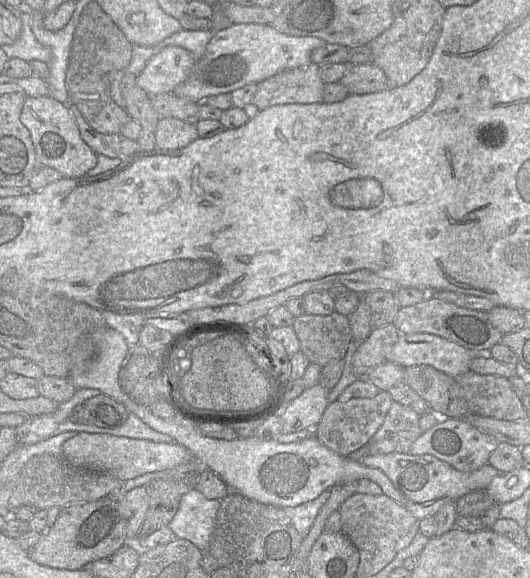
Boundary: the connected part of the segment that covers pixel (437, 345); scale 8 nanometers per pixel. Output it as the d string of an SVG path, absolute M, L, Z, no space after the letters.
M431 333L400 334L398 341L389 349L387 361L402 367L429 365L451 376L459 377L470 371L470 363L475 353L451 340Z

